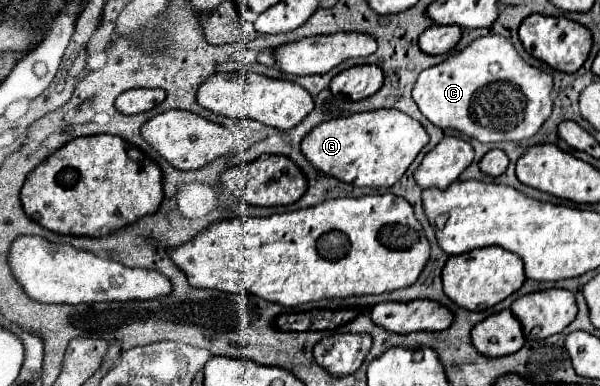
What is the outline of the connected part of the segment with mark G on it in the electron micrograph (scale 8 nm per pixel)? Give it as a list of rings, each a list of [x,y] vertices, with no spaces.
[[[387,108],[323,122],[303,138],[301,150],[317,170],[329,176],[335,176],[347,184],[353,182],[355,186],[381,188],[393,186],[427,142],[429,134],[419,120],[407,116],[405,112]]]

